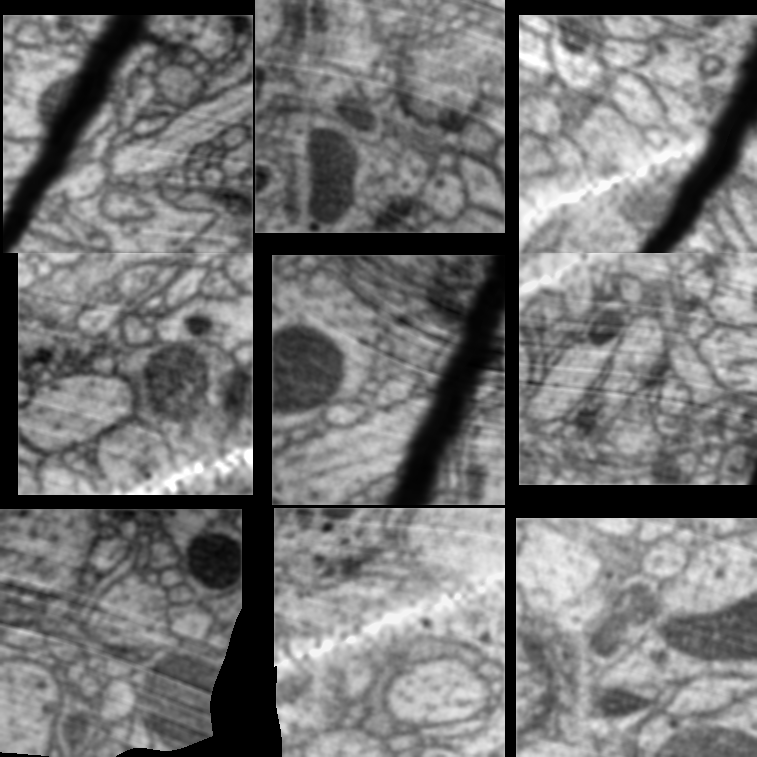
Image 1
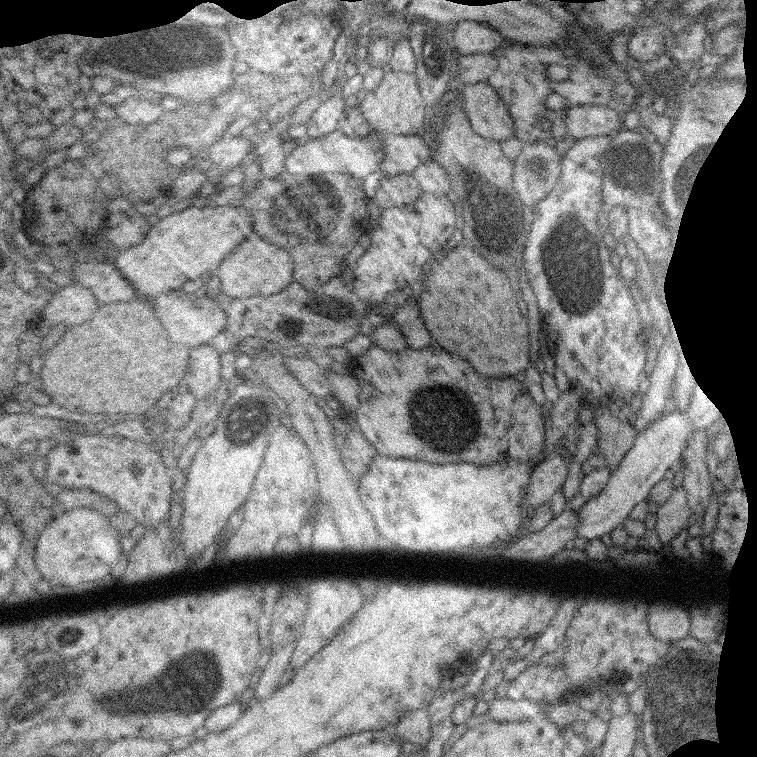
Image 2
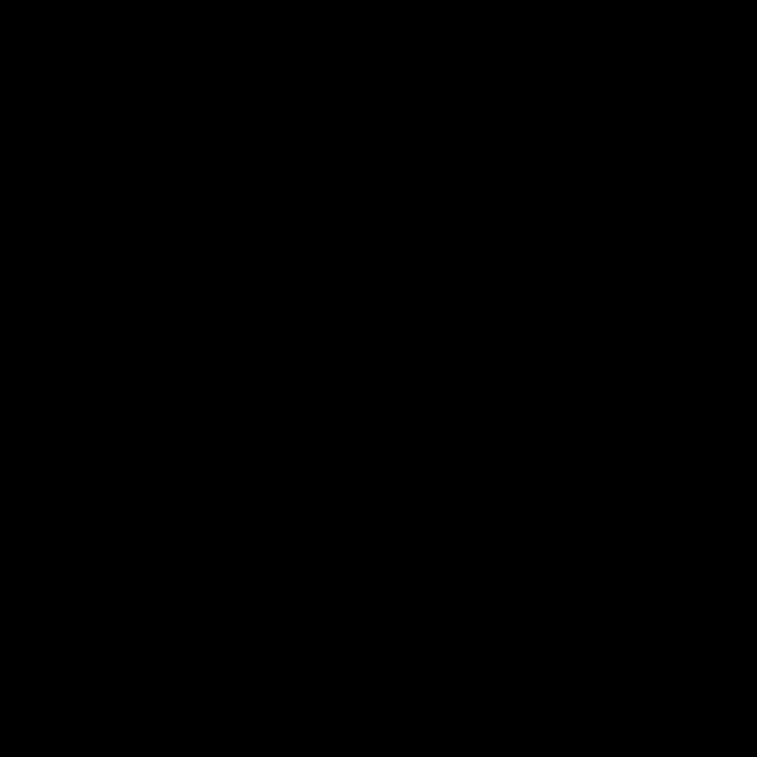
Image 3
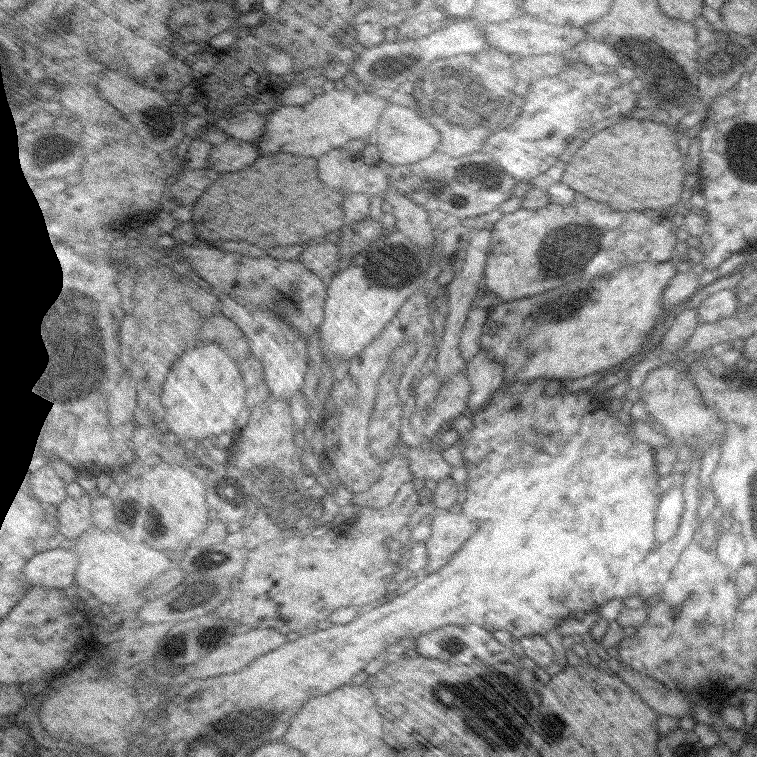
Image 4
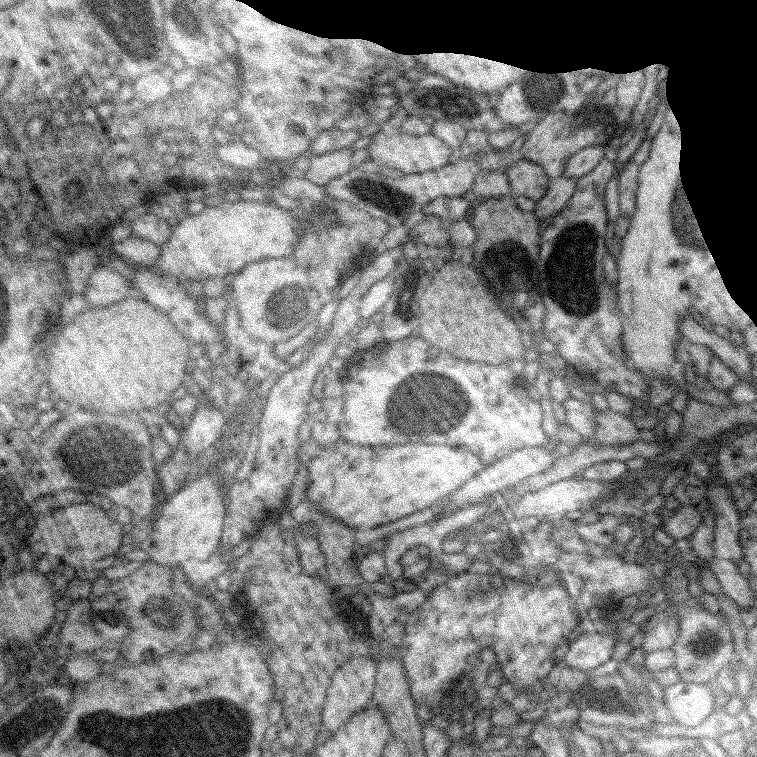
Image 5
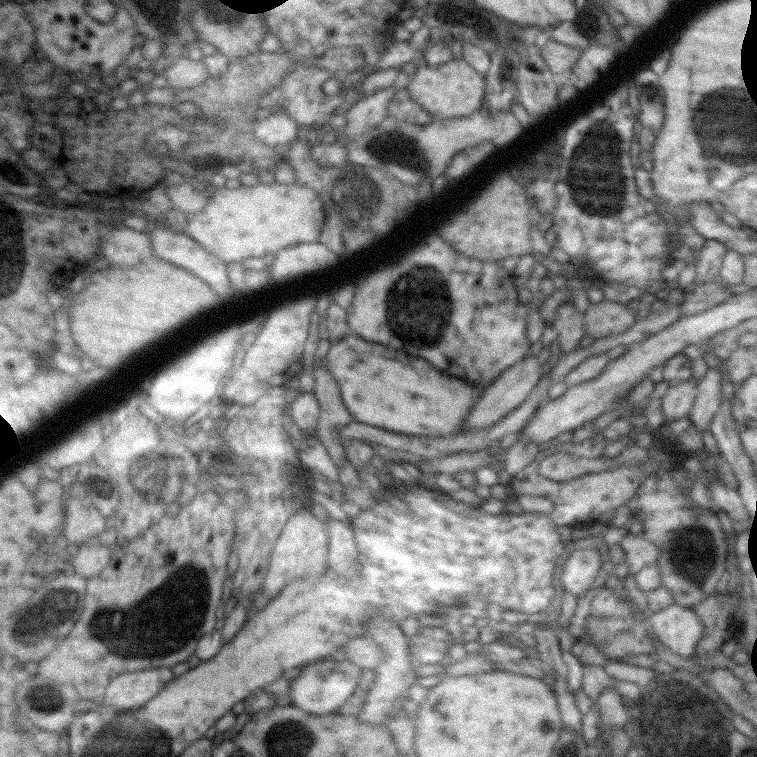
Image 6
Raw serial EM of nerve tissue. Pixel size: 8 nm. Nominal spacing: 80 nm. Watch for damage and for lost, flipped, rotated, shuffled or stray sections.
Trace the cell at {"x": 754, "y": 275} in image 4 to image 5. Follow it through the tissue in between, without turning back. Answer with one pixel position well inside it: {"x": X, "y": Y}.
{"x": 615, "y": 428}

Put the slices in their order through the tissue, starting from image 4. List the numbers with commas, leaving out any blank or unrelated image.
4, 2, 1, 6, 5

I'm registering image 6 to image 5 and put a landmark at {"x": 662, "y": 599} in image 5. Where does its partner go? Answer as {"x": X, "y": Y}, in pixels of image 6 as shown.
{"x": 644, "y": 503}

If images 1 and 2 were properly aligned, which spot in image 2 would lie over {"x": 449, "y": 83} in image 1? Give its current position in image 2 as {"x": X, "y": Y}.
{"x": 74, "y": 208}

